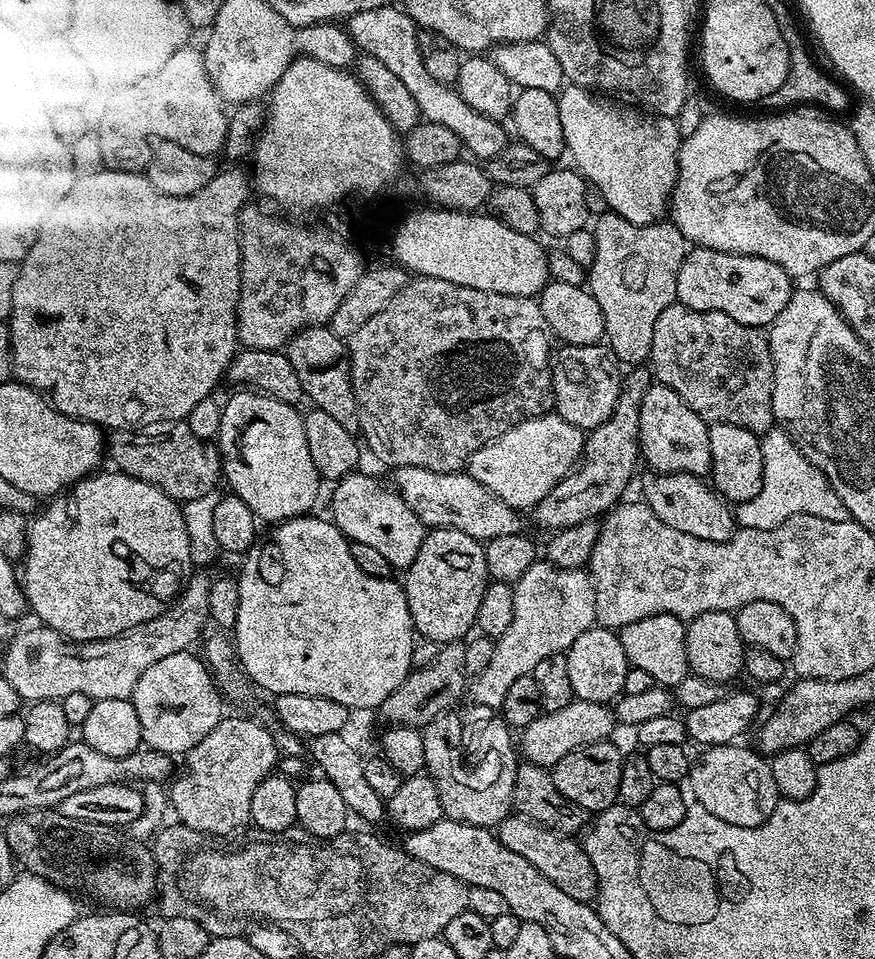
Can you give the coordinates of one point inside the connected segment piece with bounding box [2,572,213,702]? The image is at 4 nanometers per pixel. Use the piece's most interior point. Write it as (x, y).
(43, 666)

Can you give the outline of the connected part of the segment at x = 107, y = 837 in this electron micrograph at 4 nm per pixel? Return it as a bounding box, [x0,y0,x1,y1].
[2,810,158,910]

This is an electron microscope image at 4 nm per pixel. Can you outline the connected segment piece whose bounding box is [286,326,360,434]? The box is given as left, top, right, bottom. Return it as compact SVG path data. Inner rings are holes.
M317 326L304 328L292 337L286 345L290 365L297 372L303 395L307 397L312 408L321 408L336 419L341 426L346 426L353 434L360 432L360 415L352 389L352 369L348 362L345 341L332 333L331 327Z

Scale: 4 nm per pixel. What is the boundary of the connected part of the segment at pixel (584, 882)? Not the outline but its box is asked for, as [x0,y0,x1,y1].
[498,814,598,902]

